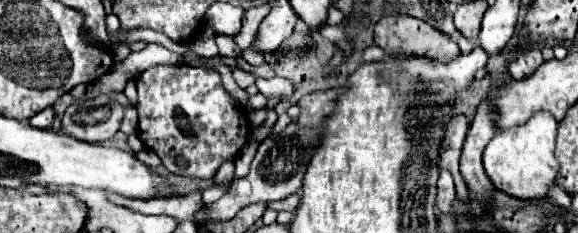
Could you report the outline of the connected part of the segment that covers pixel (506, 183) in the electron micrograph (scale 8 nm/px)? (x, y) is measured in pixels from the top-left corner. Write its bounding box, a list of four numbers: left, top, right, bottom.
[484,111,560,199]

